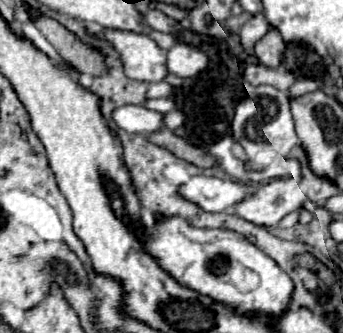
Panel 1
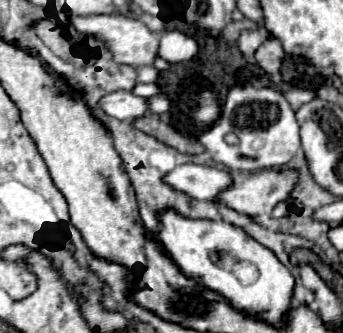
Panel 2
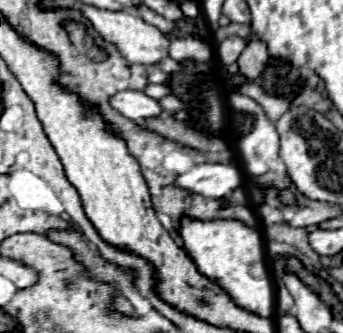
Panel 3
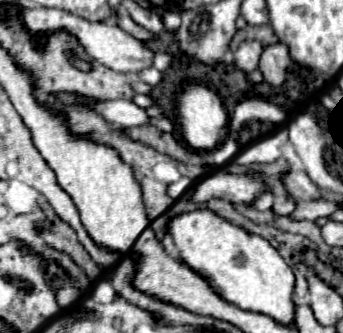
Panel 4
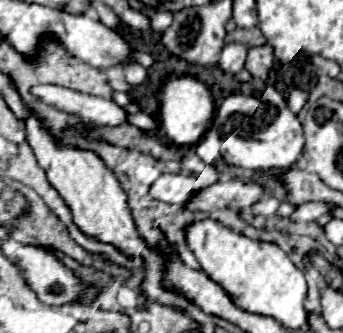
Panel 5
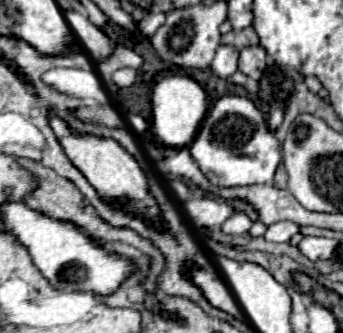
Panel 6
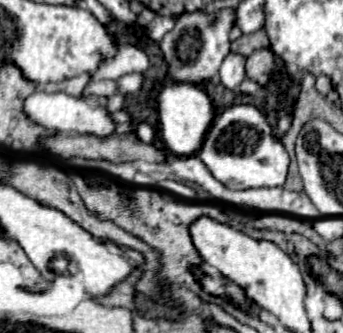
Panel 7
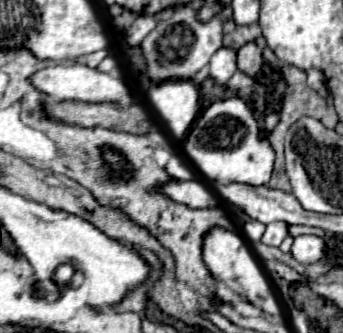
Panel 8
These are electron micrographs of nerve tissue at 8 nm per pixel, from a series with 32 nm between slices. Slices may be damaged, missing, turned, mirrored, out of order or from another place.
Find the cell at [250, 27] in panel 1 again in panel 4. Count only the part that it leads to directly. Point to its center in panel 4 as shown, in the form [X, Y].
[248, 54]

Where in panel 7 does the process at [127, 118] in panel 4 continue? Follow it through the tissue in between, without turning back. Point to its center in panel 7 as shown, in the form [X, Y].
[60, 113]

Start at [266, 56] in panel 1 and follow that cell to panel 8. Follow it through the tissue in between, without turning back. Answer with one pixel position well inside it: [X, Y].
[249, 60]

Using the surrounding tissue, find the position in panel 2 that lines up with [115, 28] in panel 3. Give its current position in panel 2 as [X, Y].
[97, 30]

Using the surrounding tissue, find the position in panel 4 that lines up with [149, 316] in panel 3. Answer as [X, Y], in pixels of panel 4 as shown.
[112, 307]

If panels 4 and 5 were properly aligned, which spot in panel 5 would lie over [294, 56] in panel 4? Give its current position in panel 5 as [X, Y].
[280, 56]

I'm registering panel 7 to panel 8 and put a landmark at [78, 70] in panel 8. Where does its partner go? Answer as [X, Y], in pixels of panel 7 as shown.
[59, 98]

